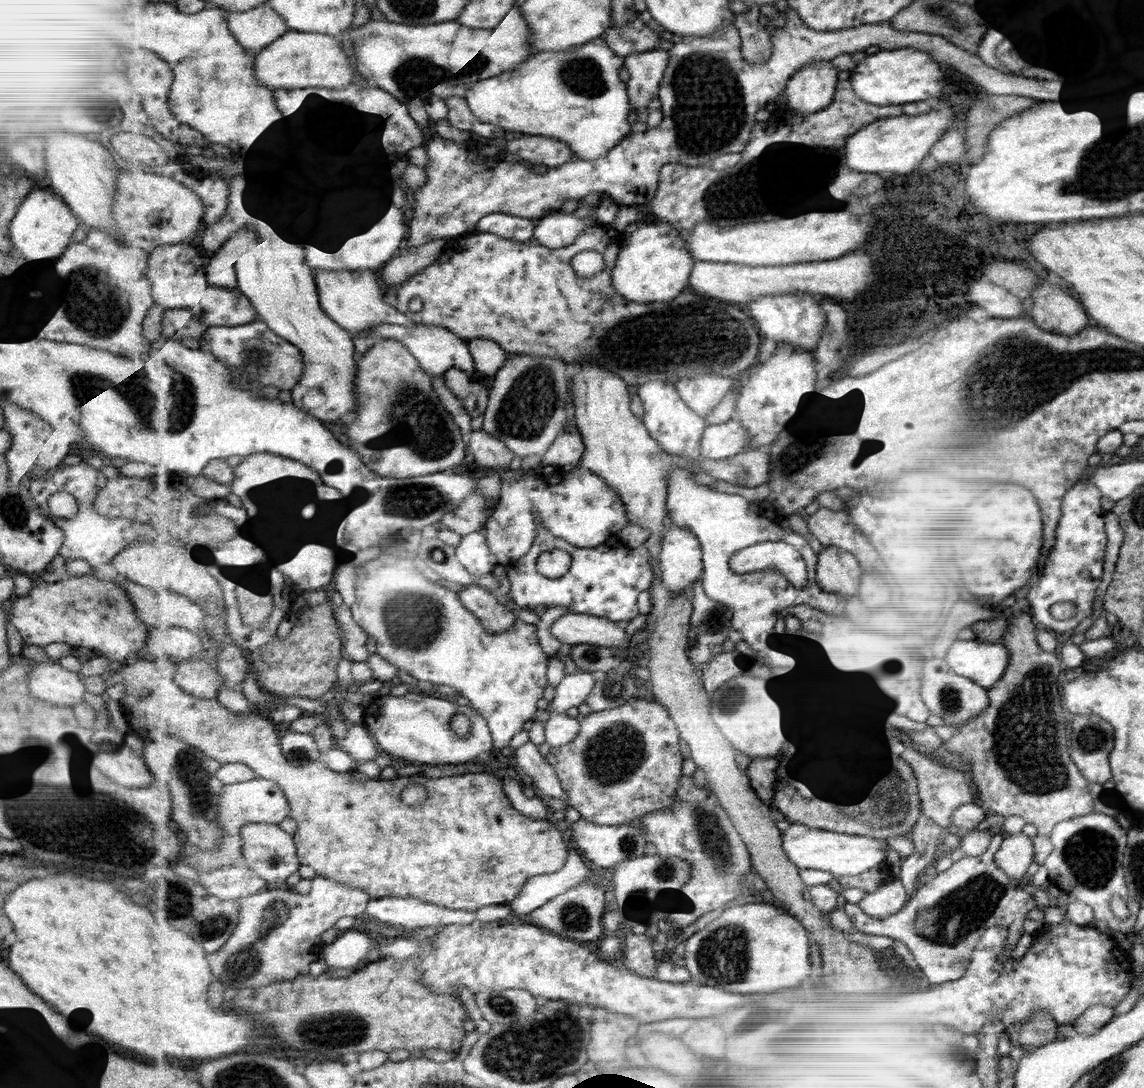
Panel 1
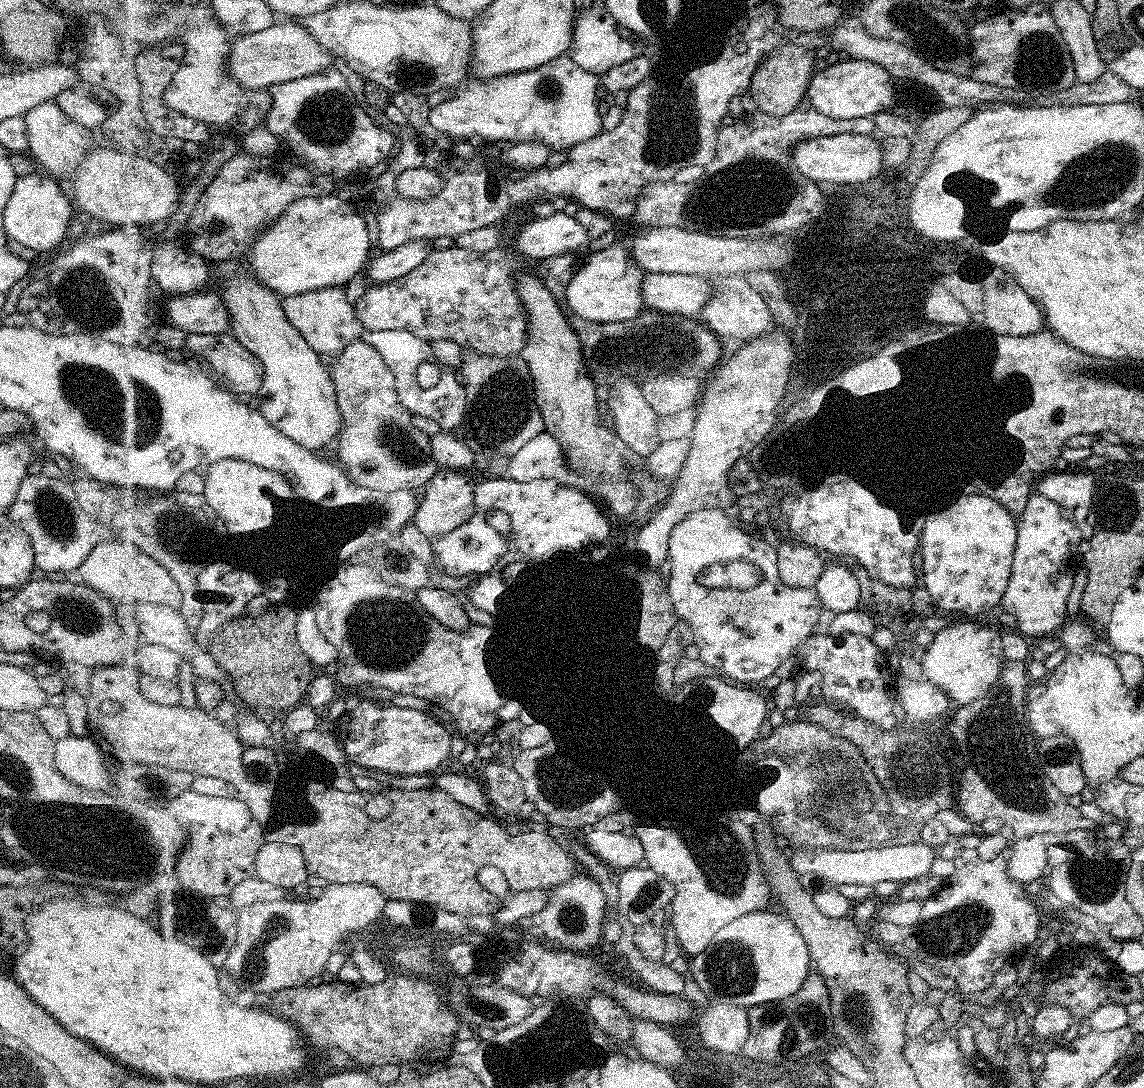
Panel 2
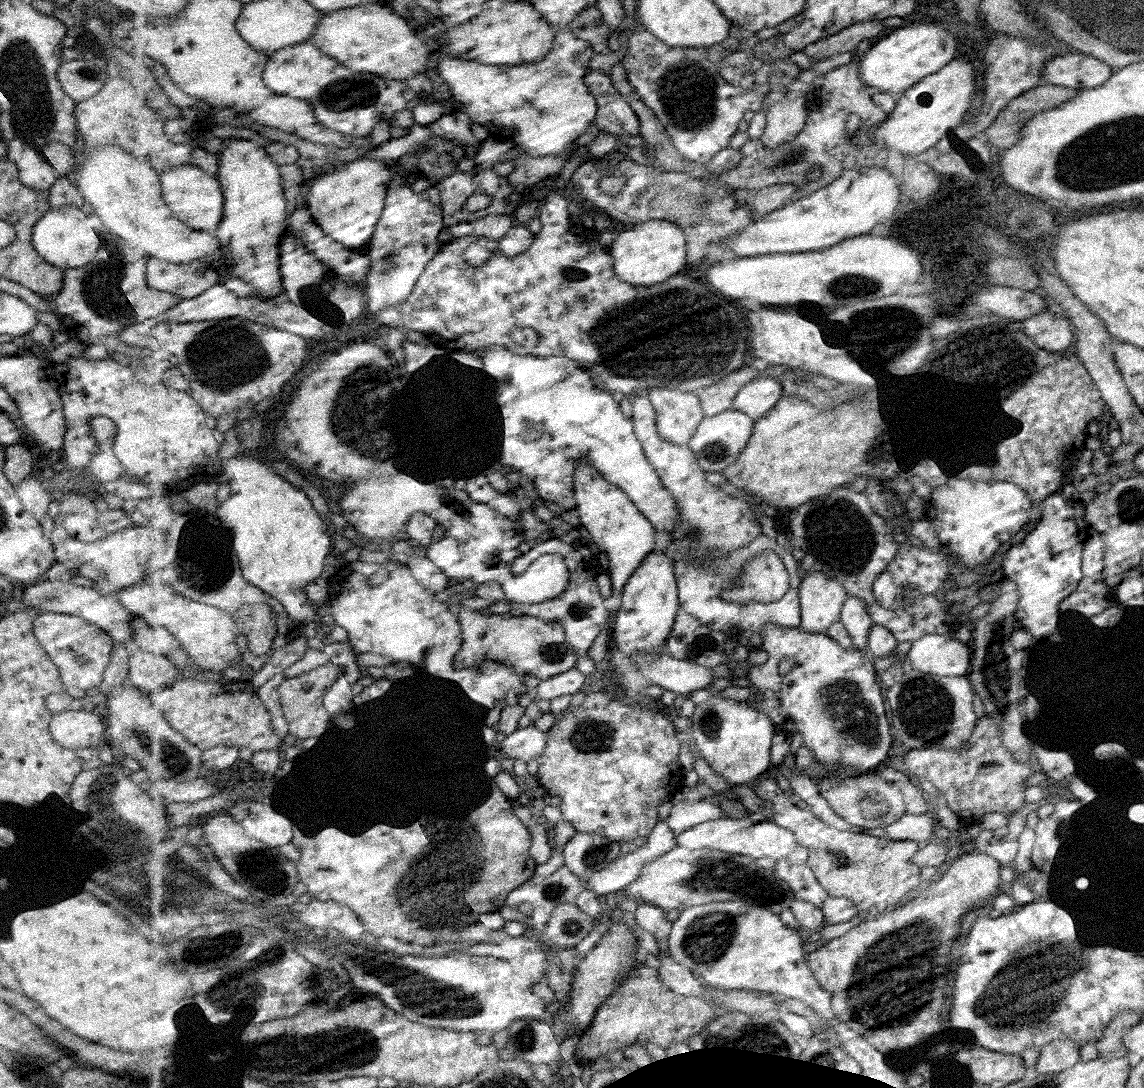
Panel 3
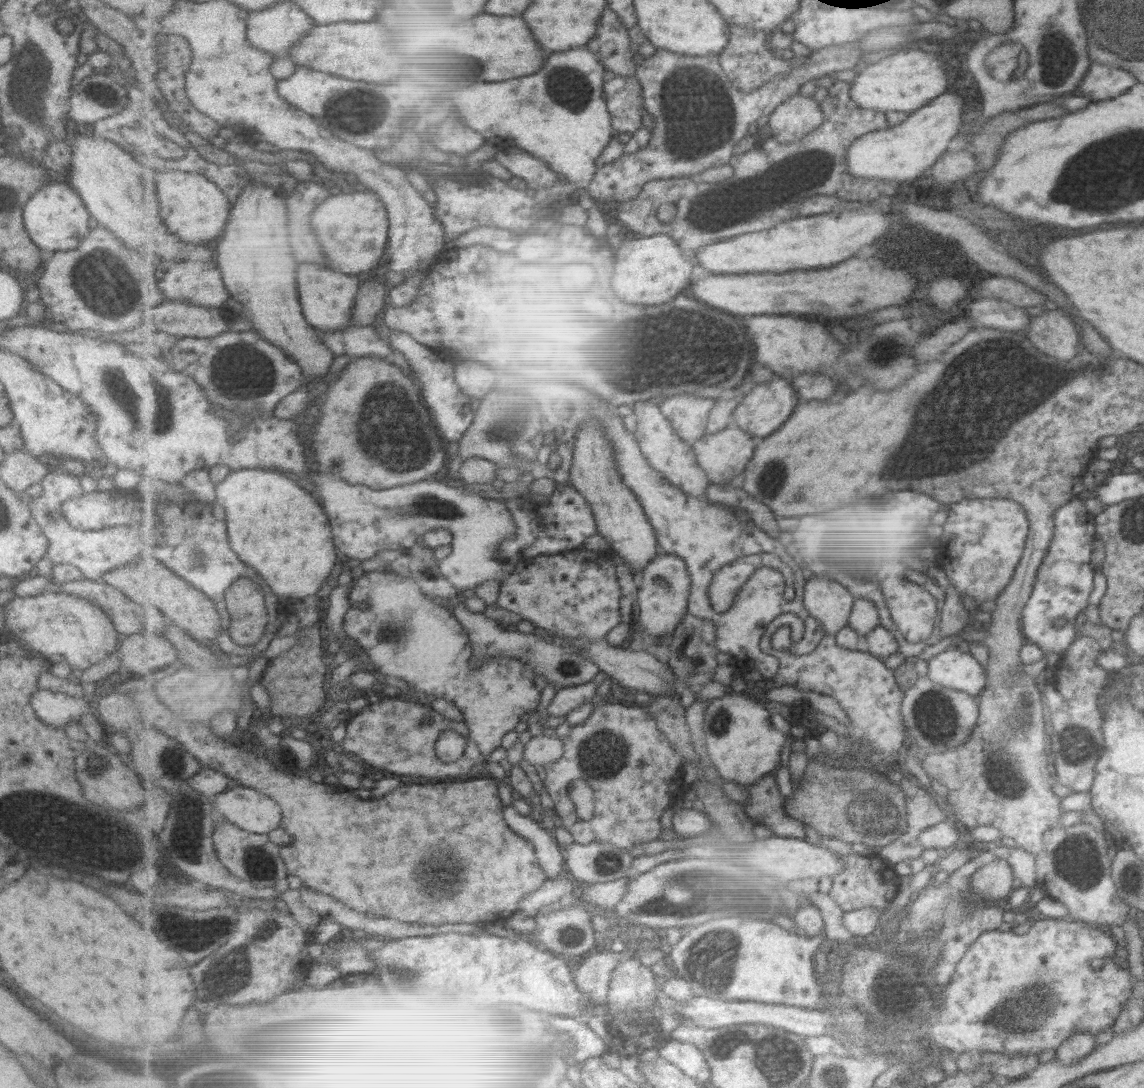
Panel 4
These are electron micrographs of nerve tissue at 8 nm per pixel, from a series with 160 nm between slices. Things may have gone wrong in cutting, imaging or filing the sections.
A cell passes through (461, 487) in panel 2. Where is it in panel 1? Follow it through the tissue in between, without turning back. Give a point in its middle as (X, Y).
(477, 510)

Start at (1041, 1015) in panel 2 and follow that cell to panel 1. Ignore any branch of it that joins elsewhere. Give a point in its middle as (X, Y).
(1040, 1031)

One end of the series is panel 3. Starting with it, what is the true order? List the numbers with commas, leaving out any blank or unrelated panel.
3, 4, 1, 2

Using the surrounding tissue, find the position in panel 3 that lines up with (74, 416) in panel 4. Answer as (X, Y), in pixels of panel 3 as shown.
(83, 431)

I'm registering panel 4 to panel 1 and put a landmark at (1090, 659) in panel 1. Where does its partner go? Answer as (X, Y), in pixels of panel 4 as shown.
(1077, 670)

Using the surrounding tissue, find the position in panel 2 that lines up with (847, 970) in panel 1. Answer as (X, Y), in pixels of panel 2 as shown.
(854, 981)

